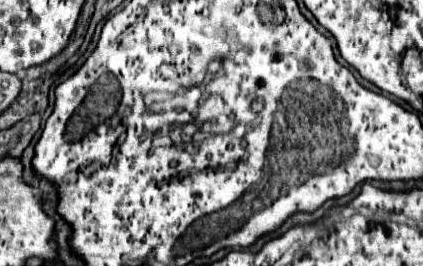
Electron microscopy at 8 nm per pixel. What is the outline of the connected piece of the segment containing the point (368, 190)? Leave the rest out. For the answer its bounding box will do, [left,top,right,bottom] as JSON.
[352,182,396,210]

